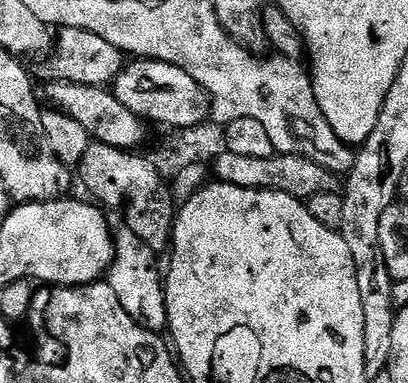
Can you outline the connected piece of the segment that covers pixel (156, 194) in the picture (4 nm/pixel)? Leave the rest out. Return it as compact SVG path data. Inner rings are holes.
M92 142L89 150L85 150L85 158L81 158L78 164L77 180L87 187L86 195L96 205L107 210L116 208L117 211L123 212L122 223L129 230L133 230L133 234L137 234L137 238L141 238L145 246L149 246L158 254L168 251L171 247L177 201L172 196L172 185L153 168L146 155L139 155L143 154Z

